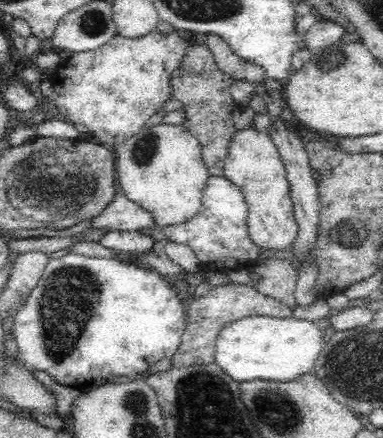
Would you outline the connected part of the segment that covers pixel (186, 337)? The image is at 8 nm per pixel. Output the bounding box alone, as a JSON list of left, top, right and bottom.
[170,283,293,369]

